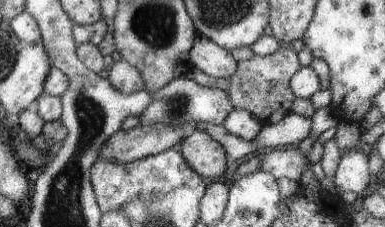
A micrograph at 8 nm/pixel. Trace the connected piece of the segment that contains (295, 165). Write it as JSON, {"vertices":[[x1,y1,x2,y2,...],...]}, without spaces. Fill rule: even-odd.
{"vertices":[[285,147,278,150,267,150,265,154,260,156,259,171,268,172,274,178,289,178,292,180,300,181,300,176,306,166,310,168,310,162,307,156,302,154,298,148]]}

